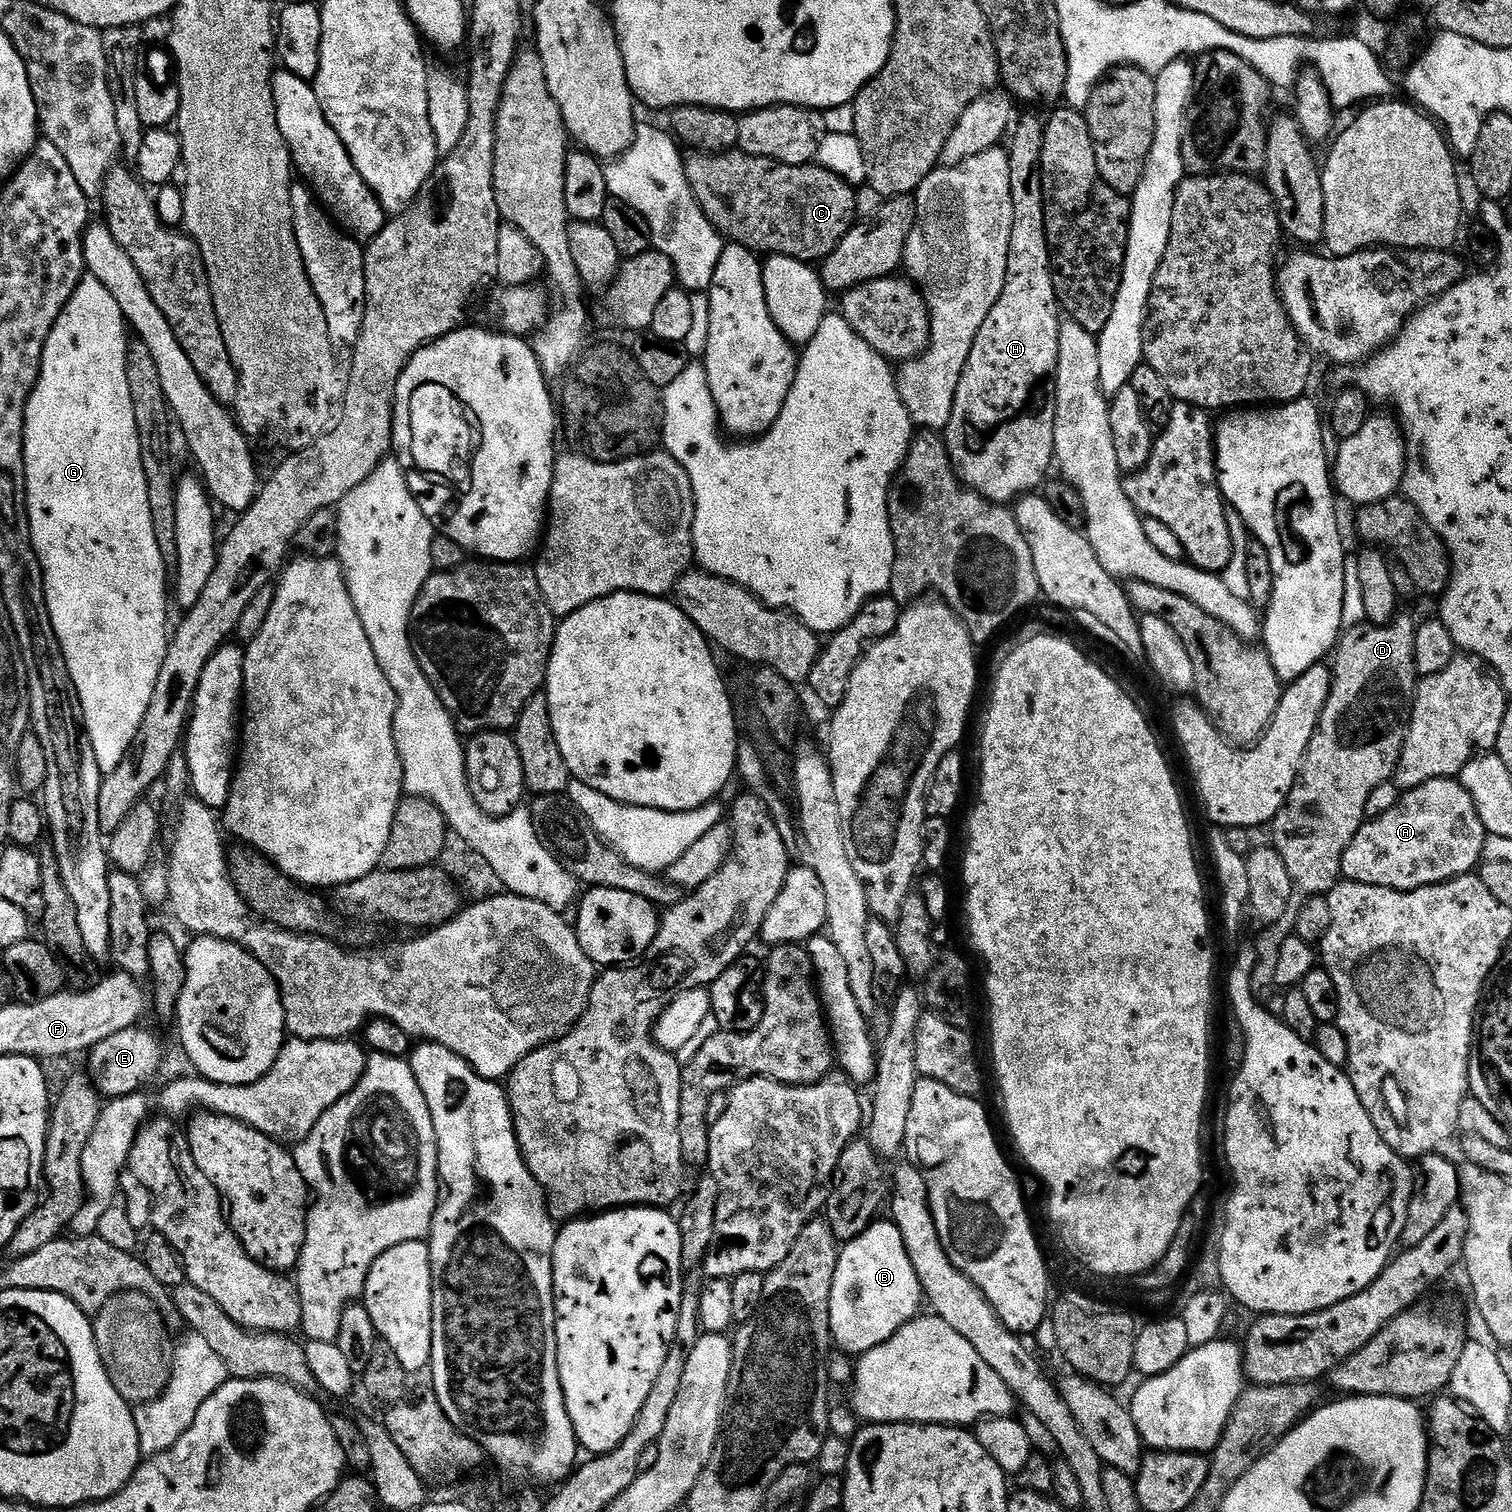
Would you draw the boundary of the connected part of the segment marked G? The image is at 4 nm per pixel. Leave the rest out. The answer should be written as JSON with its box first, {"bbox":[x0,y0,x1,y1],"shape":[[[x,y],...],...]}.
{"bbox":[24,275,170,774],"shape":[[[85,275],[80,284],[74,290],[70,302],[62,310],[58,322],[50,330],[50,338],[46,338],[46,346],[42,354],[40,363],[40,377],[34,386],[34,390],[28,399],[26,414],[24,415],[24,505],[28,508],[28,525],[30,526],[30,538],[32,539],[32,548],[36,551],[36,557],[42,570],[44,579],[44,593],[46,594],[46,606],[50,614],[50,622],[54,626],[54,634],[62,646],[62,654],[66,658],[66,670],[70,670],[70,678],[74,682],[74,690],[78,690],[78,698],[82,706],[84,715],[84,731],[90,738],[90,746],[94,746],[94,758],[98,758],[98,766],[101,773],[107,774],[113,772],[118,767],[118,762],[122,762],[124,755],[130,750],[138,730],[142,726],[142,718],[146,718],[146,709],[150,706],[150,697],[154,694],[154,685],[158,683],[158,670],[162,670],[162,658],[166,658],[168,641],[170,639],[170,624],[168,628],[168,600],[170,604],[170,568],[164,563],[162,550],[158,550],[158,542],[154,539],[154,521],[150,518],[150,502],[146,495],[146,470],[142,470],[142,449],[138,446],[138,426],[134,426],[134,402],[130,402],[130,386],[126,383],[126,350],[130,339],[129,329],[124,322],[122,310],[118,310],[118,302],[114,302],[113,296],[106,291],[106,286],[98,282],[98,278]]]}

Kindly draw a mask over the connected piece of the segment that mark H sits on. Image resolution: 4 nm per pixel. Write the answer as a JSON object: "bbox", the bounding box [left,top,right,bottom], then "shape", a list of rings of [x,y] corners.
{"bbox":[946,116,1062,505],"shape":[[[1024,116],[1015,121],[1010,132],[1012,145],[1007,145],[1008,161],[1010,162],[1010,194],[1014,214],[1012,215],[1012,229],[1010,230],[1010,250],[1008,251],[1008,265],[1006,266],[1006,282],[1002,286],[1002,294],[998,302],[994,302],[994,310],[986,314],[986,322],[982,322],[982,330],[978,330],[978,338],[974,338],[974,346],[970,346],[970,358],[966,358],[966,366],[962,370],[962,378],[958,378],[958,390],[954,394],[954,410],[950,414],[950,422],[946,429],[946,443],[948,456],[952,459],[952,469],[960,483],[974,490],[982,498],[992,504],[1011,505],[1020,499],[1035,493],[1049,479],[1054,468],[1054,414],[1056,413],[1056,371],[1058,370],[1058,334],[1062,323],[1062,309],[1056,298],[1056,287],[1052,277],[1052,253],[1048,251],[1048,235],[1044,225],[1044,187],[1042,186],[1042,142],[1044,141],[1043,119],[1036,116]]]}

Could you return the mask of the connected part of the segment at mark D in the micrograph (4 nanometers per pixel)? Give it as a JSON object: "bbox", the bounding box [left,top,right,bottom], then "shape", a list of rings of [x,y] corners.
{"bbox":[1270,614,1418,897],"shape":[[[1404,614],[1397,615],[1396,619],[1389,624],[1362,623],[1357,628],[1349,628],[1341,635],[1330,660],[1332,669],[1332,685],[1330,686],[1330,698],[1326,698],[1326,706],[1322,710],[1322,718],[1314,730],[1314,738],[1310,738],[1308,753],[1304,756],[1304,765],[1300,767],[1300,773],[1296,779],[1296,785],[1292,787],[1292,793],[1288,796],[1287,802],[1277,814],[1276,819],[1270,825],[1271,843],[1284,855],[1286,870],[1290,870],[1293,889],[1301,892],[1301,897],[1324,896],[1331,885],[1340,883],[1342,877],[1340,867],[1342,866],[1342,854],[1346,846],[1358,834],[1358,830],[1366,823],[1364,811],[1366,810],[1366,798],[1378,786],[1389,783],[1395,777],[1396,767],[1400,761],[1400,751],[1404,745],[1404,735],[1408,732],[1408,720],[1412,717],[1412,701],[1416,698],[1416,685],[1418,677],[1414,666],[1414,634],[1416,633],[1417,621],[1411,620]]]}

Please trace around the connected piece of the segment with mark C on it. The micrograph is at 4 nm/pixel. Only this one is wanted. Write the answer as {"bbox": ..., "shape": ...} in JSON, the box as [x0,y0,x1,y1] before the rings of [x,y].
{"bbox":[684,150,857,262],"shape":[[[739,150],[709,154],[689,151],[684,156],[686,178],[698,206],[725,241],[751,248],[757,254],[789,256],[805,262],[822,262],[840,239],[857,223],[857,189],[838,174],[819,164],[777,164],[770,158],[751,156]]]}

